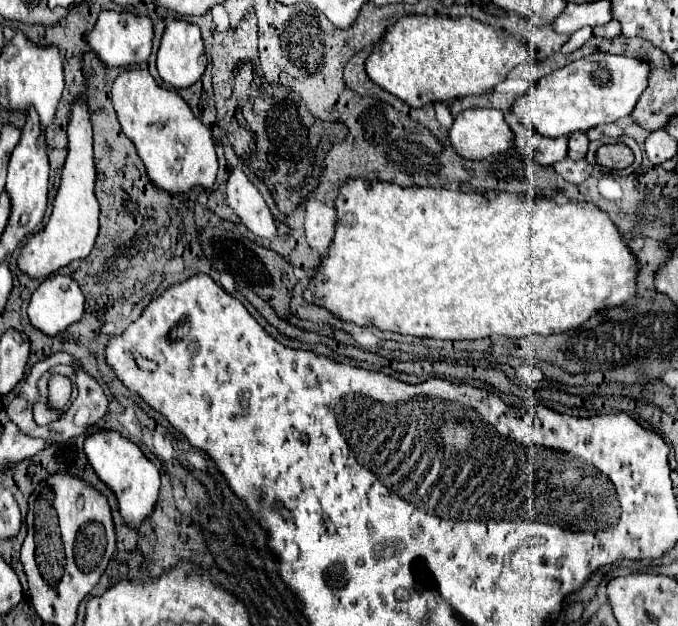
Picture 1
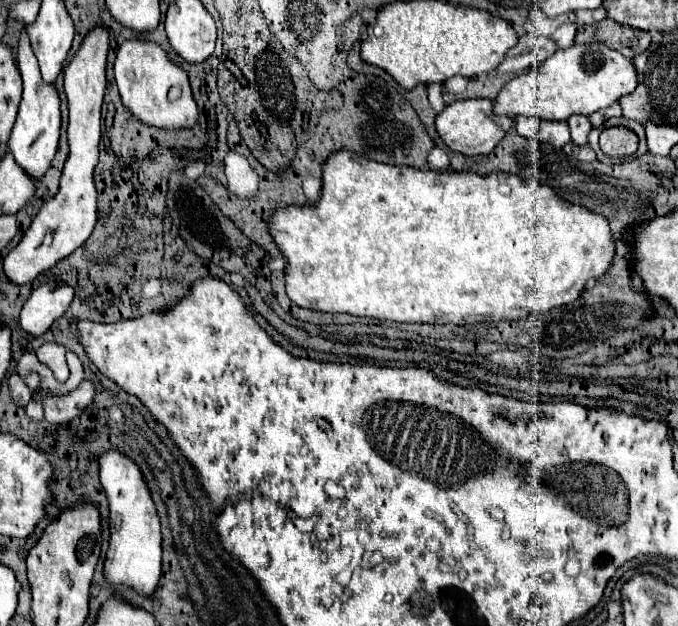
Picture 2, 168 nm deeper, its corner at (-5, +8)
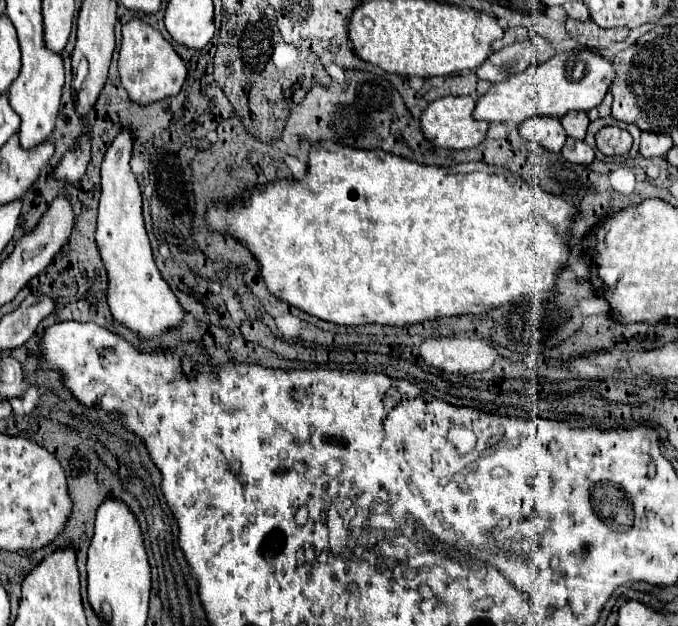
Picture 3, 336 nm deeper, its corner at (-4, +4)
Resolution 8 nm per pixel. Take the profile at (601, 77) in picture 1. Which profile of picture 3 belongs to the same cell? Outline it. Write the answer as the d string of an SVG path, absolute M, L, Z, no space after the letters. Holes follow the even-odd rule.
M590 50L560 52L560 54L554 54L546 62L530 64L524 72L520 72L516 76L510 76L502 82L494 82L490 86L490 90L478 98L472 116L474 116L474 120L486 120L486 122L516 122L516 124L520 124L532 116L558 116L560 118L570 110L586 110L588 112L590 108L596 108L602 102L604 94L608 92L608 88L612 84L612 78L614 78L612 62L602 58L600 54L590 52Z

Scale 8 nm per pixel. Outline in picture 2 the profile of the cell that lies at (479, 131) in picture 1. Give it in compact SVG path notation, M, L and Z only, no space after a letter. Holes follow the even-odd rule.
M479 98L479 100L457 100L445 106L445 110L435 118L435 126L443 142L453 152L475 156L475 154L491 154L499 144L499 140L511 130L513 120L507 116L497 116L493 112L493 102L487 98Z

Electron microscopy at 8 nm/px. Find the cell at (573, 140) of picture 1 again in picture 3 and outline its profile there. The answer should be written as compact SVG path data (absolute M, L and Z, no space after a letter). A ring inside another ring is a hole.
M568 112L566 116L562 116L562 126L564 126L566 134L572 138L578 138L578 140L584 140L588 124L590 124L590 120L588 120L586 112Z

